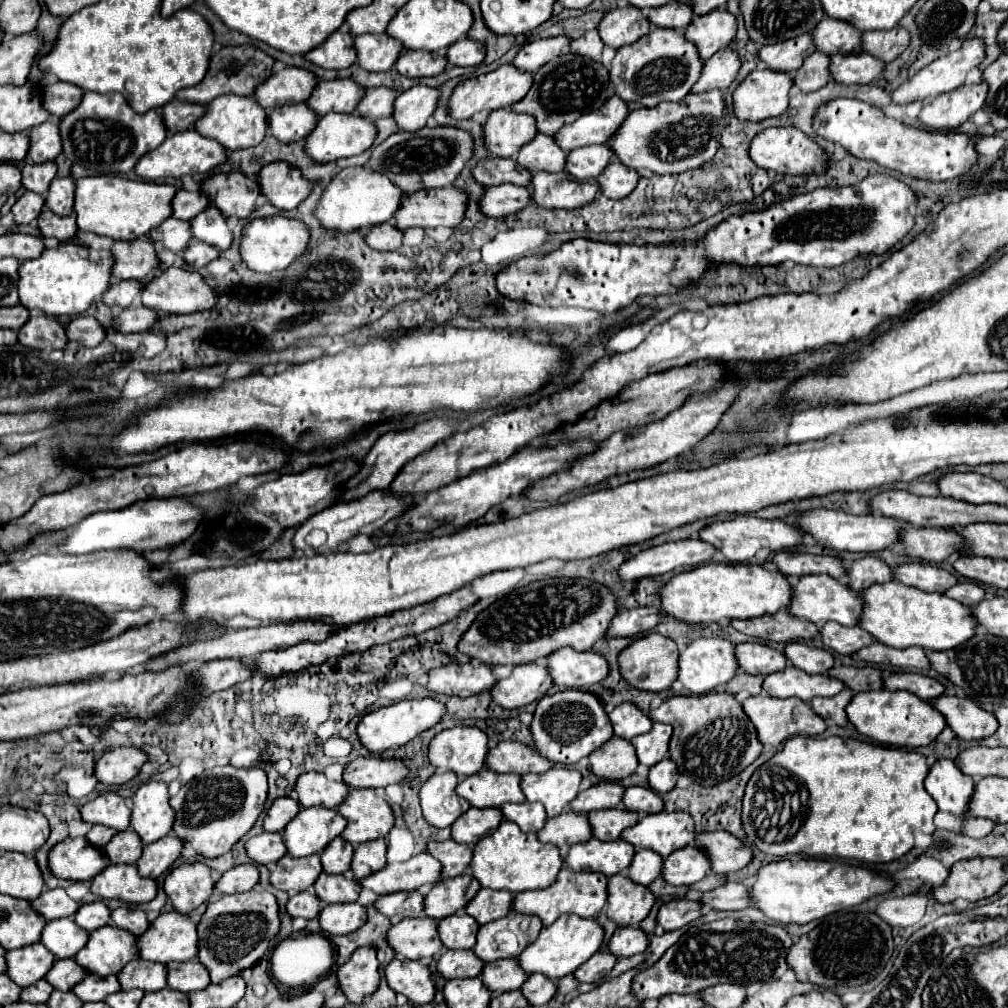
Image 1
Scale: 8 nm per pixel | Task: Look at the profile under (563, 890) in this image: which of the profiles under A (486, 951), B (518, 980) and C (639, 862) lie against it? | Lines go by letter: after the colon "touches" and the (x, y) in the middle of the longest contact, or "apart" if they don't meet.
A: touches (540, 919)
B: apart
C: apart

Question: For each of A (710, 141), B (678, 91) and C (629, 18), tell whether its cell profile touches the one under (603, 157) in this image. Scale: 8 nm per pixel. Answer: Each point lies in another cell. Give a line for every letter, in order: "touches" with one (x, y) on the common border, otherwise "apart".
A: touches (611, 149)
B: apart
C: apart

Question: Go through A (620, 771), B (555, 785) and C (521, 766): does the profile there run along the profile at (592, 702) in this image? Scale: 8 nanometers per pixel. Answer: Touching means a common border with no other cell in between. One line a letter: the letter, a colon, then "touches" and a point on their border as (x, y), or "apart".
A: touches (601, 745)
B: touches (562, 765)
C: touches (543, 755)

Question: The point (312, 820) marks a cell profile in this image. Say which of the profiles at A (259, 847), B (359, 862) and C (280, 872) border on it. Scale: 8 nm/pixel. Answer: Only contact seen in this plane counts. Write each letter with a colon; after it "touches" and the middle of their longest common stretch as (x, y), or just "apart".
A: touches (284, 843)
B: apart
C: touches (302, 856)

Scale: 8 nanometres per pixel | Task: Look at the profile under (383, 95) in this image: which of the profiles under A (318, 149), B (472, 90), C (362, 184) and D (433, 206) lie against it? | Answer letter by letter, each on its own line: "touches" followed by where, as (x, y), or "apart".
A: touches (365, 117)
B: apart
C: apart
D: apart

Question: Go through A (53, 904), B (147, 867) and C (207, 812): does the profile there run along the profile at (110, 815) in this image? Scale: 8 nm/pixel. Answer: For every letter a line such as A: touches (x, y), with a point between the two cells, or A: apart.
A: apart
B: apart
C: apart

